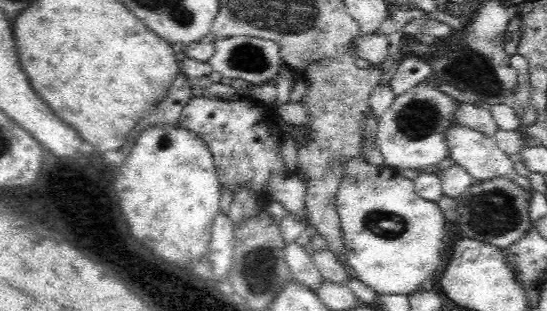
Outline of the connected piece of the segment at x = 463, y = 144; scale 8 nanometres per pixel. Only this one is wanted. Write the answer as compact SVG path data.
M454 123L445 132L445 143L449 150L447 163L459 164L475 182L493 179L496 177L506 177L518 183L518 186L526 191L531 191L530 179L520 176L515 170L511 157L508 156L495 141L495 137L481 133L479 130Z

